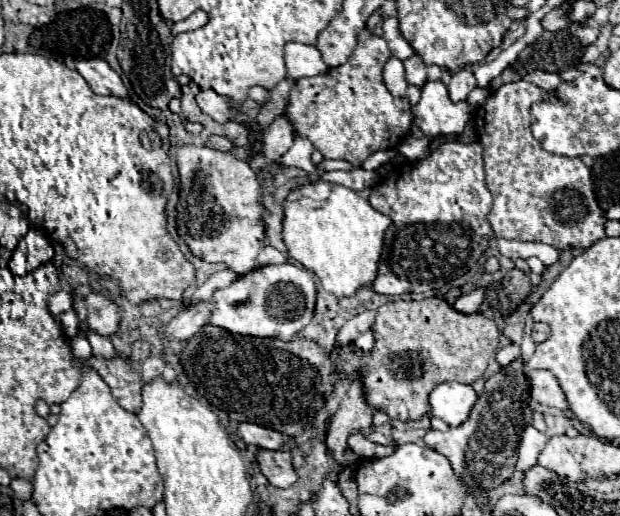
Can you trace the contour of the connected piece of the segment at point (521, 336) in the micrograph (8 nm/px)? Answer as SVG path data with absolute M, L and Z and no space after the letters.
M526 299L518 305L518 309L510 315L510 319L506 321L506 327L504 327L504 335L510 339L510 341L516 341L522 349L522 359L528 361L532 355L534 355L534 349L536 345L532 343L530 339L530 331L532 331L532 315L530 315L530 309L532 309L532 303Z

